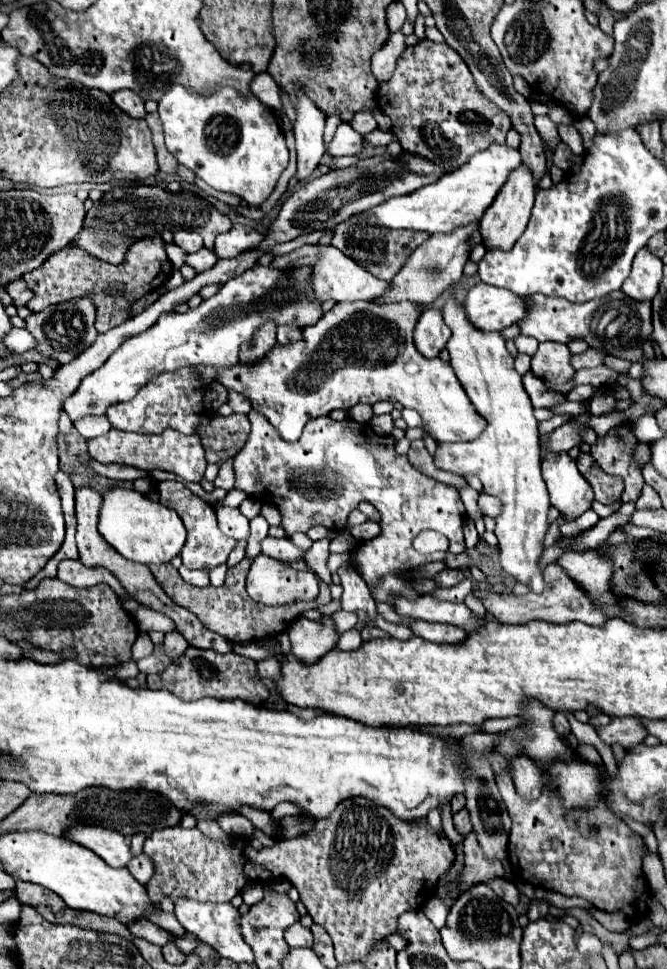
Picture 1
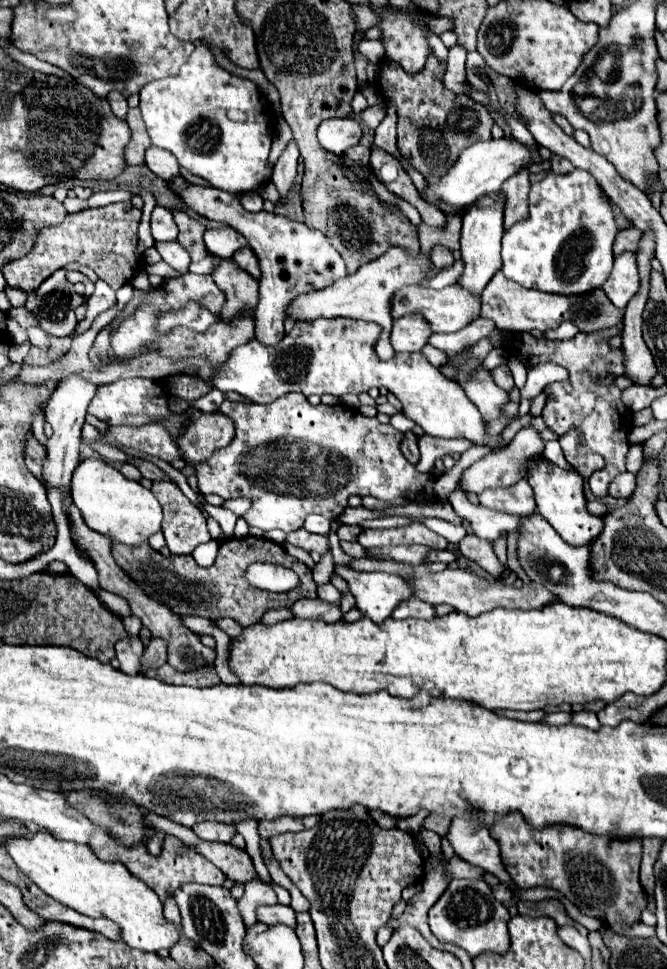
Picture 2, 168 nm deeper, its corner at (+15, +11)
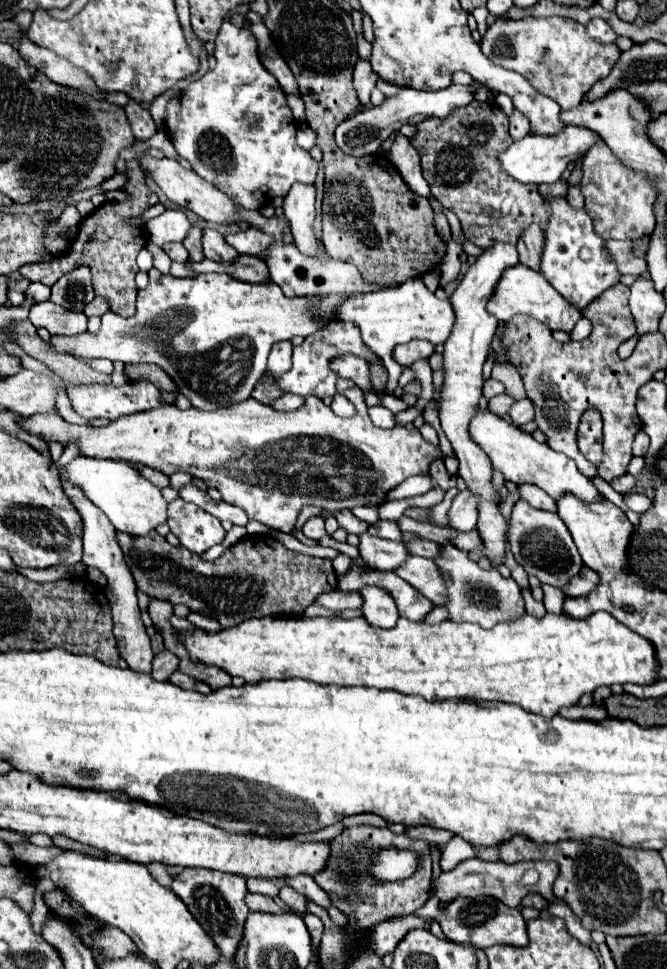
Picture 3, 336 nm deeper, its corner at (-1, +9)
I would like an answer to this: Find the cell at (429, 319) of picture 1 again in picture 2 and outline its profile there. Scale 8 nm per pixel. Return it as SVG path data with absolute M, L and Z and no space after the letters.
M402 316L400 320L394 320L390 342L396 352L418 352L428 342L432 334L432 328L428 328L428 322L424 316Z

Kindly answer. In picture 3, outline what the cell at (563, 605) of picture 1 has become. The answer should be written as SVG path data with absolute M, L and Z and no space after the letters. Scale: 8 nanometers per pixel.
M408 556L400 568L394 570L402 580L412 584L418 592L422 592L436 606L446 604L446 584L436 570L434 562L422 556Z

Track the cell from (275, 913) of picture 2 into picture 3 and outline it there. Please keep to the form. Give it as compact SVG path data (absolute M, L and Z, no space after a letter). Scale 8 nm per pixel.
M248 892L248 898L244 898L244 902L248 902L250 910L270 912L270 914L282 914L282 912L284 912L272 898L262 896L262 894L252 894L252 892Z

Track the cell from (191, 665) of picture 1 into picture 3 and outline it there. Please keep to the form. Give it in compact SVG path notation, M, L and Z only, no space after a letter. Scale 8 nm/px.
M176 670L176 672L170 676L170 682L176 684L176 686L180 686L180 688L184 688L184 690L196 690L196 692L200 692L200 694L208 694L208 692L210 692L210 686L206 686L204 682L198 682L198 680L194 680L194 678L186 676L186 674L182 674L180 670Z

